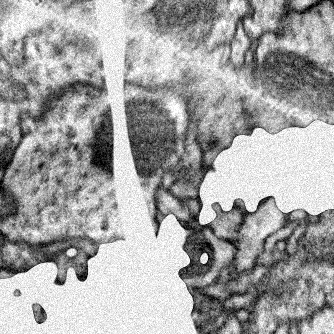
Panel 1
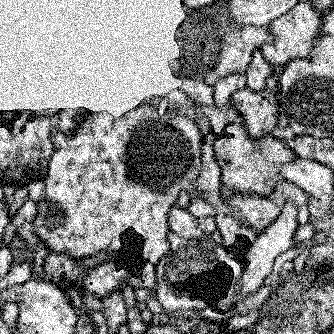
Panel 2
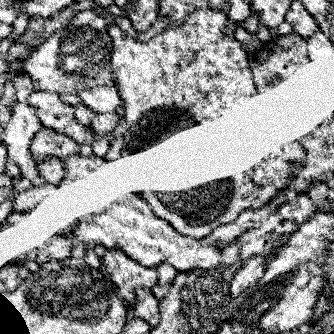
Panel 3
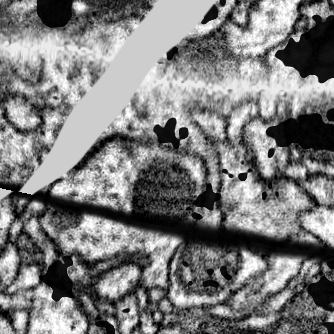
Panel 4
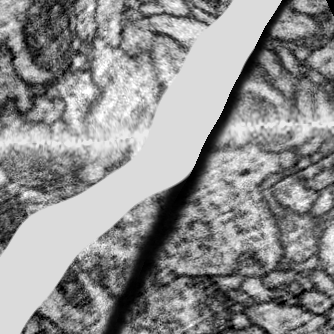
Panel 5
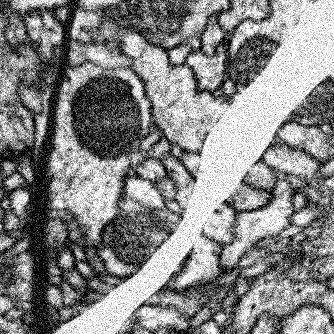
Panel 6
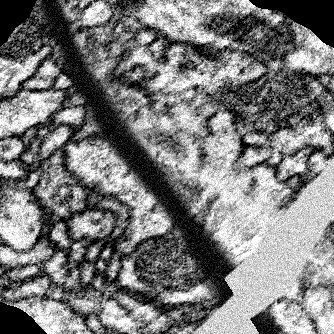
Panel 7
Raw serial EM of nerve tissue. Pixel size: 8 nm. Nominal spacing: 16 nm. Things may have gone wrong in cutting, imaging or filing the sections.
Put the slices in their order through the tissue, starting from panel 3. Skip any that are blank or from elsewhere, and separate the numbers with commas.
3, 6, 7, 5, 1, 2, 4

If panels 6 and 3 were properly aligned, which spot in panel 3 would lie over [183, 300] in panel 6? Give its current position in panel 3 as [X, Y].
[43, 27]

